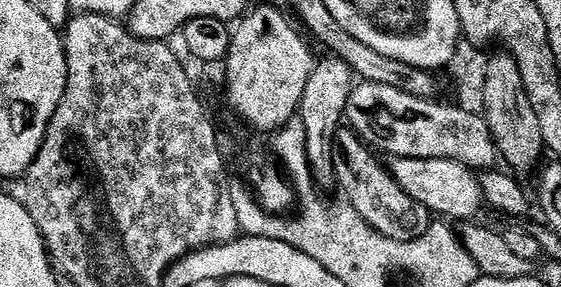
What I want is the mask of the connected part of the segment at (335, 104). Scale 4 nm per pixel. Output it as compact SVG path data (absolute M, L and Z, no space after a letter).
M334 56L321 59L314 65L308 76L307 86L301 91L298 104L297 118L304 130L305 153L309 166L318 181L334 179L333 166L330 160L330 145L328 144L329 128L336 129L344 119L347 98L353 89L353 75L348 64Z

